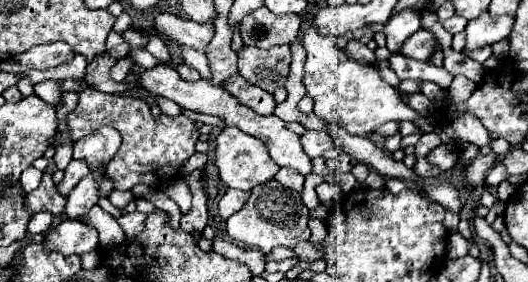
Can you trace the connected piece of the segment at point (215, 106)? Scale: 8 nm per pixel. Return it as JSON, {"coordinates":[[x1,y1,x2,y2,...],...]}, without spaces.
{"coordinates":[[157,65,155,69,151,71,143,71,143,75,137,77,145,89,149,89,151,93,157,93,157,95,163,95,171,101,175,101,179,107,187,109,187,111,195,111,195,113,207,113,207,115,217,115,225,121,227,127,237,127,241,129,243,133,247,135,253,135,257,139,261,139,265,143,265,147,271,151,269,155,273,157,273,161,277,165,287,165,287,167,293,167,297,169,301,175,307,175,311,173,311,159,303,153,301,149,301,143,299,143,299,135,291,133,285,123,275,117,275,115,257,115,251,107,239,103,233,95,229,95,227,91,223,91,221,87,215,87,215,85,209,85,207,81,183,81,177,73,177,69,173,67,165,67,165,65]]}

